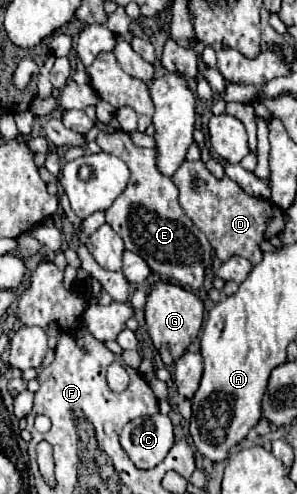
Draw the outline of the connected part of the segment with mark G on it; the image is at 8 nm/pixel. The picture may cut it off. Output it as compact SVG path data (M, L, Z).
M159 282L147 296L145 324L165 366L173 366L185 354L185 350L197 338L201 322L203 322L203 302L193 292L187 292L177 284Z

